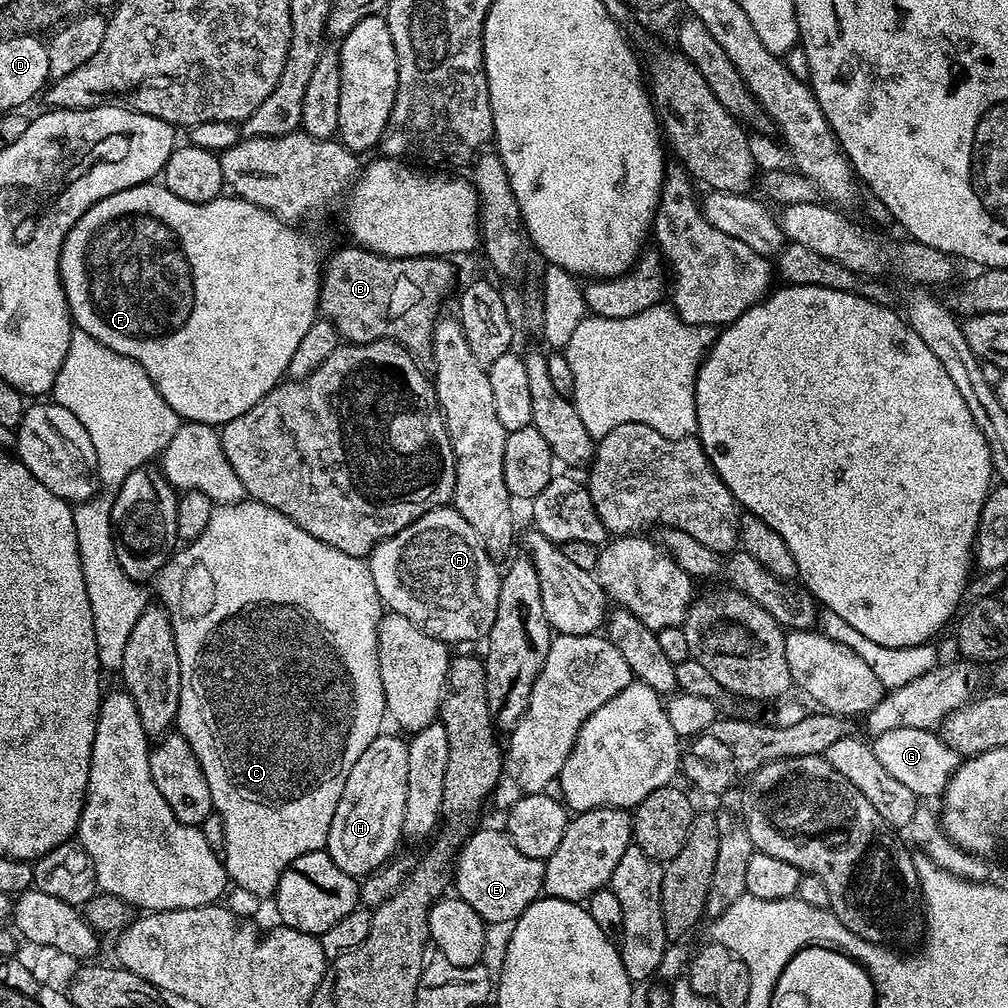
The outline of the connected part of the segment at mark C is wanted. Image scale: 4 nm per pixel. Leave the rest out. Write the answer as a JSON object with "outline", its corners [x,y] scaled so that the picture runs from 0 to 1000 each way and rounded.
{"outline":[[[243,494],[236,500],[219,500],[211,503],[208,510],[208,522],[204,522],[204,526],[200,526],[197,534],[184,539],[182,543],[172,547],[171,551],[167,553],[167,557],[163,559],[163,563],[167,567],[167,596],[161,600],[167,606],[167,612],[171,618],[173,637],[177,641],[179,668],[181,669],[179,699],[177,700],[174,721],[179,729],[185,732],[185,736],[188,736],[188,744],[192,744],[192,748],[200,760],[204,780],[208,780],[208,792],[212,806],[219,810],[223,819],[220,852],[222,862],[226,865],[227,874],[231,878],[235,877],[240,884],[247,885],[250,889],[269,890],[276,879],[276,871],[280,871],[280,863],[284,863],[284,859],[288,859],[288,855],[292,855],[292,851],[296,851],[300,847],[318,844],[324,838],[327,815],[331,812],[331,804],[335,804],[335,792],[339,792],[339,784],[343,784],[343,772],[347,772],[347,764],[351,760],[351,756],[355,756],[355,752],[359,752],[359,744],[363,744],[363,740],[367,740],[367,736],[371,736],[371,732],[378,729],[380,722],[377,721],[380,720],[381,714],[383,715],[383,703],[381,701],[381,686],[379,685],[379,669],[375,665],[375,621],[379,610],[377,591],[373,588],[371,573],[367,569],[364,555],[339,550],[339,546],[331,546],[331,542],[323,542],[323,538],[315,538],[315,534],[312,534],[312,530],[304,530],[304,526],[300,526],[300,522],[288,518],[288,514],[284,514],[284,510],[276,510],[276,506],[265,504],[263,500],[257,500],[255,496],[249,494]]]}

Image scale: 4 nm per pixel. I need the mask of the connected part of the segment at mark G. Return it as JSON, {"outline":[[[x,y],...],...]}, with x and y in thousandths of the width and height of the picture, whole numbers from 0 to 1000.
{"outline":[[[891,721],[877,725],[864,735],[871,756],[895,779],[902,781],[911,792],[932,791],[941,772],[948,766],[952,749],[944,741],[938,740],[932,727],[913,721]]]}

